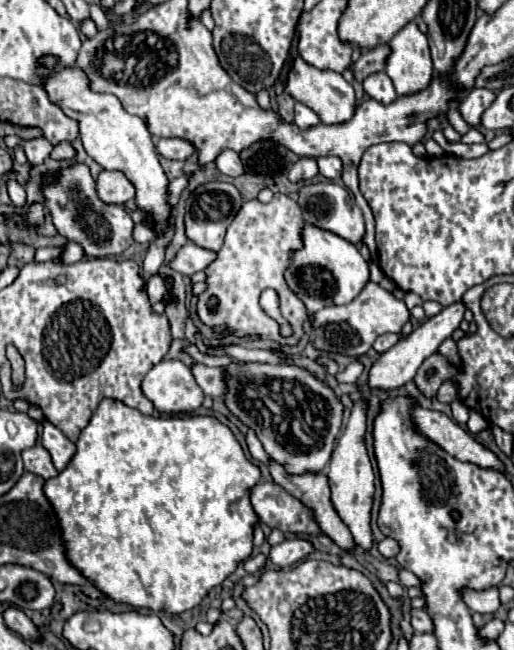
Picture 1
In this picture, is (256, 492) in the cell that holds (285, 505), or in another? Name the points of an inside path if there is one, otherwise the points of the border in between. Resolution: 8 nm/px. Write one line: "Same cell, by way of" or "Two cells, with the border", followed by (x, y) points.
Same cell, by way of (275, 494)

